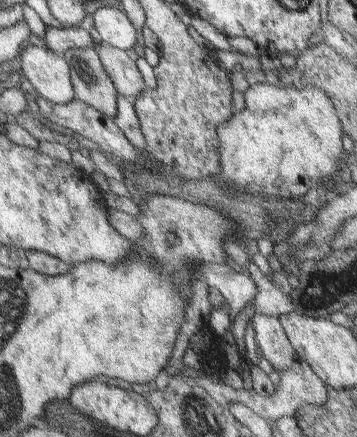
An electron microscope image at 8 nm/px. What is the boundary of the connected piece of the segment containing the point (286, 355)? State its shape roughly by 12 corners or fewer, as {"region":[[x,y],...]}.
{"region":[[254,315],[254,341],[276,373],[295,362],[277,318]]}

